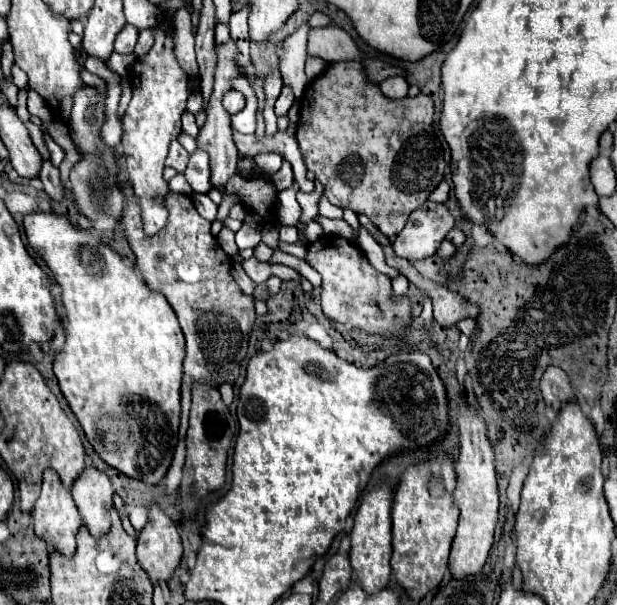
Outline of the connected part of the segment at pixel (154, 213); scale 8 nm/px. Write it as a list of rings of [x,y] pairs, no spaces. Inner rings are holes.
[[[167,21],[155,29],[155,45],[151,51],[137,59],[131,67],[131,87],[133,99],[123,115],[123,137],[121,147],[127,163],[127,179],[131,179],[135,197],[141,205],[141,217],[147,235],[157,235],[165,225],[169,211],[165,209],[165,197],[169,187],[163,179],[163,161],[167,157],[169,143],[181,133],[181,113],[187,107],[189,85],[187,73],[179,67],[173,53],[173,29]]]

